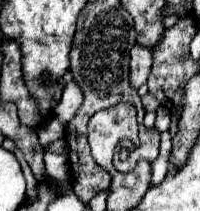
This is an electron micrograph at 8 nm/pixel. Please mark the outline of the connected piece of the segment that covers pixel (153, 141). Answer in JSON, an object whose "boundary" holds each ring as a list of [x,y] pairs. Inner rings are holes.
{"boundary":[[[143,124],[139,126],[139,130],[141,130],[139,132],[139,140],[141,140],[139,155],[142,159],[153,162],[159,156],[159,132],[155,128],[145,128]],[[145,148],[149,148],[149,150]]]}

